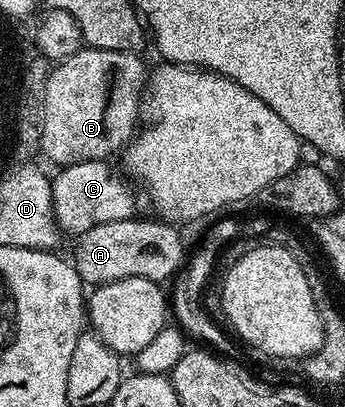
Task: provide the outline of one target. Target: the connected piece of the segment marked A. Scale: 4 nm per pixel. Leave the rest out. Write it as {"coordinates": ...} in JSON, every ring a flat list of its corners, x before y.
{"coordinates":[[137,216,98,224,75,239,74,265,81,282,92,288,123,278,145,278,164,284,185,265,186,251,176,231,179,229,163,220,143,222,142,218]]}

